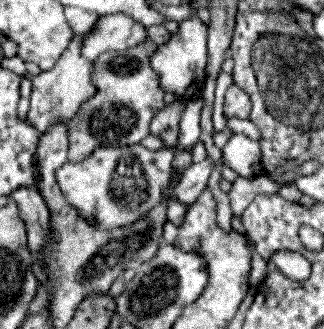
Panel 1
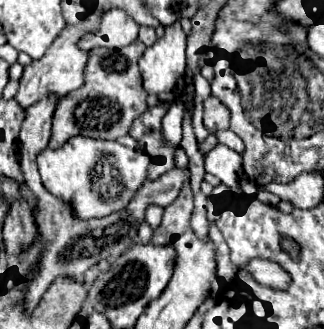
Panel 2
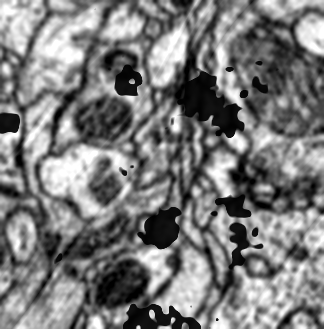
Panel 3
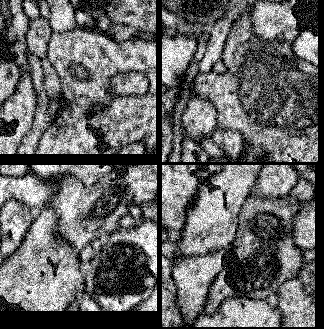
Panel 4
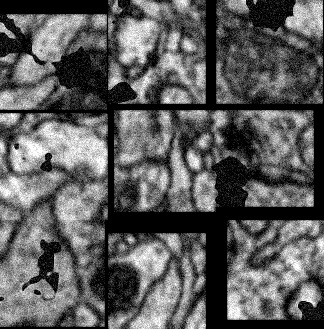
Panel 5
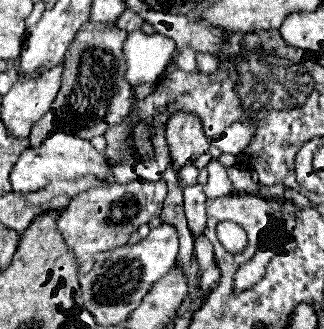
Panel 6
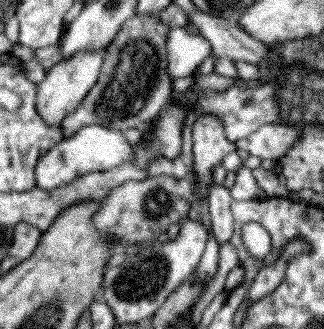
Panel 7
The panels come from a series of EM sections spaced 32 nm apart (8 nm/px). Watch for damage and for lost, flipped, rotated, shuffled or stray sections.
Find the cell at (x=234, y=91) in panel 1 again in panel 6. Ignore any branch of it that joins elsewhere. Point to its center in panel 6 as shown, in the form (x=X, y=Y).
(x=188, y=143)

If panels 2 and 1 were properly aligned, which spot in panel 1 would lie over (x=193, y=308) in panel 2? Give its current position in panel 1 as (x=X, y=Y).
(x=233, y=305)

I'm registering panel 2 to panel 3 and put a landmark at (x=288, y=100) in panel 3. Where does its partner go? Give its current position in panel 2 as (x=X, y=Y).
(x=282, y=105)

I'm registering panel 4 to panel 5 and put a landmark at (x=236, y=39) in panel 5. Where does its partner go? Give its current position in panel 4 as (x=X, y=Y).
(x=255, y=65)

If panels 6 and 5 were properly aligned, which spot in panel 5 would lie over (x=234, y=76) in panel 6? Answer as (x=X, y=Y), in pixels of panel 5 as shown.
(x=229, y=61)

